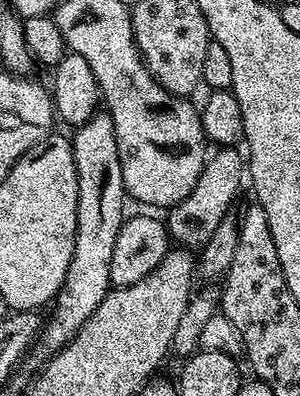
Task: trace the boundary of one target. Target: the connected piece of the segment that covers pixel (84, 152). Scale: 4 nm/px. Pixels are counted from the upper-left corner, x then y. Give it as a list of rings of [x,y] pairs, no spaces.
[[[97,110],[86,123],[75,129],[76,136],[71,137],[74,166],[78,170],[78,214],[76,215],[76,233],[74,234],[74,254],[70,258],[70,266],[66,270],[64,284],[51,305],[52,321],[47,321],[46,327],[36,338],[36,343],[30,349],[26,364],[33,370],[39,369],[45,362],[51,360],[52,355],[62,350],[78,334],[80,327],[98,310],[98,302],[106,298],[112,288],[110,282],[110,257],[114,254],[114,241],[118,239],[118,230],[126,219],[124,200],[126,193],[122,182],[122,162],[118,158],[118,144],[114,138],[114,122],[108,117],[107,111]]]

